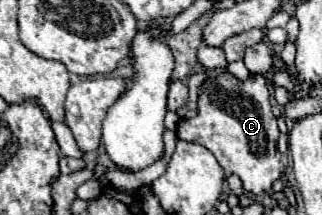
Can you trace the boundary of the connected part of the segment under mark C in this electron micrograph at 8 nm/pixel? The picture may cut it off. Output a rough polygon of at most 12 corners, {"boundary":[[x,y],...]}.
{"boundary":[[264,75],[200,87],[176,135],[262,195],[284,173]]}

